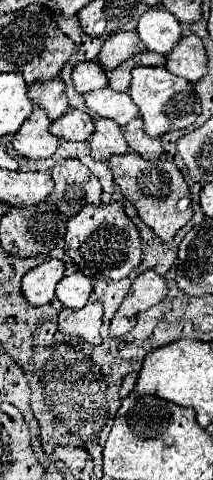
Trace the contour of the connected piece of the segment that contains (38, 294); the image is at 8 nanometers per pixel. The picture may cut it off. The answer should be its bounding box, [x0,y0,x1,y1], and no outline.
[21,260,65,306]

